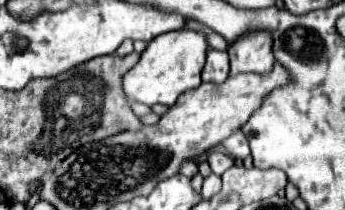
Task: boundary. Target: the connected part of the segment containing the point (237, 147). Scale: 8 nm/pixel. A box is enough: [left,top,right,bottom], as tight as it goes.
[221,130,251,158]

